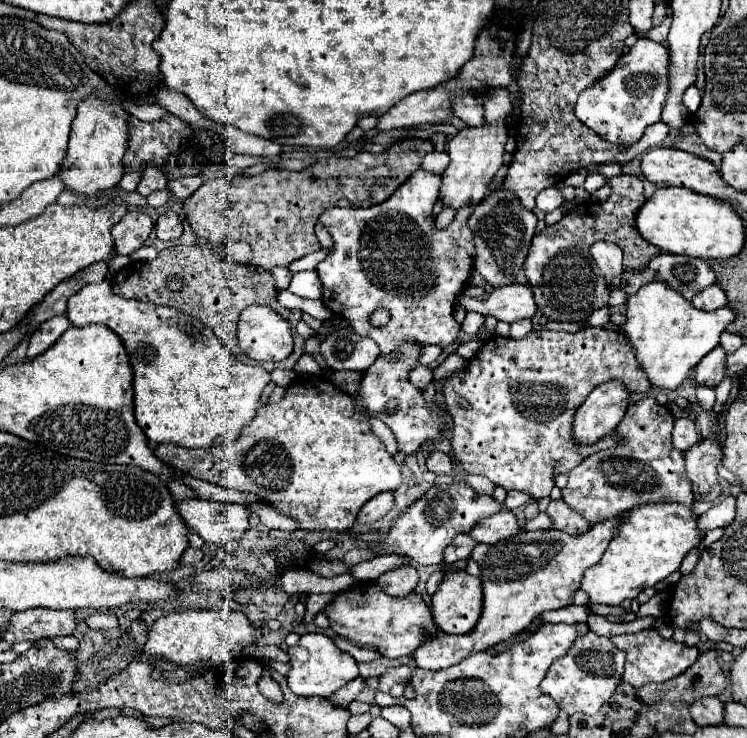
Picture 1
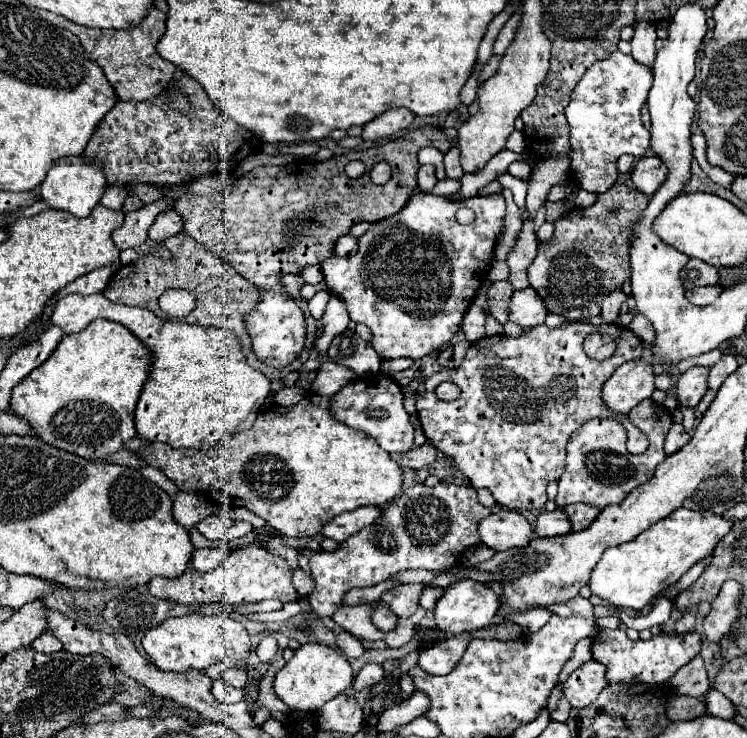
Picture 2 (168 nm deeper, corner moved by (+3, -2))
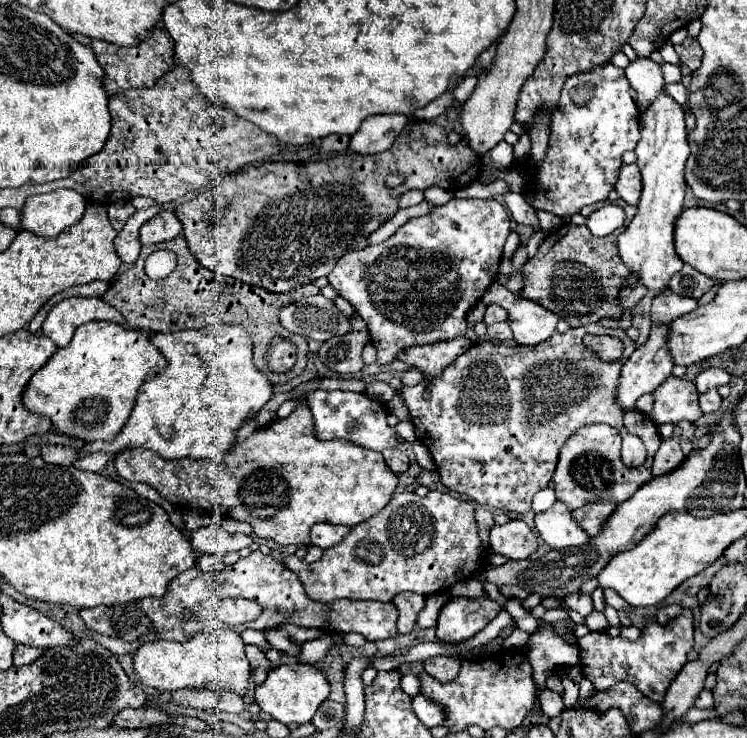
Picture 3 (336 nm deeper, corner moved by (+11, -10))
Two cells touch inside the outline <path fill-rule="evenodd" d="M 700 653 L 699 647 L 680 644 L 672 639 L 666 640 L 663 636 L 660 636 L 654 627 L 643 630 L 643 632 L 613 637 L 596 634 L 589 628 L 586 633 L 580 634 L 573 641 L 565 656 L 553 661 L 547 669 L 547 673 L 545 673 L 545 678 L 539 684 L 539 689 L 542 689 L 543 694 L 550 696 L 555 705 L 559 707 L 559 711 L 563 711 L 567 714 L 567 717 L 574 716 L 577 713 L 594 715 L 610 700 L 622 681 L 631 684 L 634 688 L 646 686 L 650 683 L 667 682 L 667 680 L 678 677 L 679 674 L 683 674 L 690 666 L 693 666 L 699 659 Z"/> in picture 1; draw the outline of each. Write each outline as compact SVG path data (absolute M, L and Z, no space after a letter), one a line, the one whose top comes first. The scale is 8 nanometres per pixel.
M654 627L632 634L611 637L613 644L626 653L626 664L622 681L631 684L634 688L646 686L650 683L662 683L678 677L693 666L701 653L699 647L680 644L675 640L666 640L660 636Z
M589 628L573 641L565 656L553 661L539 684L539 689L550 696L559 711L563 711L567 717L577 713L594 715L610 700L621 684L625 664L626 653L613 644L611 637L596 634Z

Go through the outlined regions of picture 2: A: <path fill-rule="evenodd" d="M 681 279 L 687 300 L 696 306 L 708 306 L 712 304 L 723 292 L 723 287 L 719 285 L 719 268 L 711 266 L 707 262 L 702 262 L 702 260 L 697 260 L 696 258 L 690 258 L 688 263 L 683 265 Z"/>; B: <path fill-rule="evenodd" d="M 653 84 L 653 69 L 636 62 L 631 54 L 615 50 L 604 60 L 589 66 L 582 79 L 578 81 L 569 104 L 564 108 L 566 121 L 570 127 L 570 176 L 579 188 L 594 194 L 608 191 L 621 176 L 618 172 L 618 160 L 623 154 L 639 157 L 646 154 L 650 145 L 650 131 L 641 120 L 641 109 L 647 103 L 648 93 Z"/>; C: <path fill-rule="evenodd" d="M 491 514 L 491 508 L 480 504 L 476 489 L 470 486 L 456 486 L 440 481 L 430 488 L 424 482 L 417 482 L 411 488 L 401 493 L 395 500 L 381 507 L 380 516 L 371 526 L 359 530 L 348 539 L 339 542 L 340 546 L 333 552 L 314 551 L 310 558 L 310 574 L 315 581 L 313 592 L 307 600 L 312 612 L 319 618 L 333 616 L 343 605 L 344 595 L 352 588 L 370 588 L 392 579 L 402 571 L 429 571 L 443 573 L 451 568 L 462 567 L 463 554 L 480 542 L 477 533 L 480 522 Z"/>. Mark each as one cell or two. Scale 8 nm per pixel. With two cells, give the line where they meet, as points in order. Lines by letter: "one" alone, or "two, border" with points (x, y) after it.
A: two, border (718, 285), (696, 286), (685, 291)
B: one
C: one

